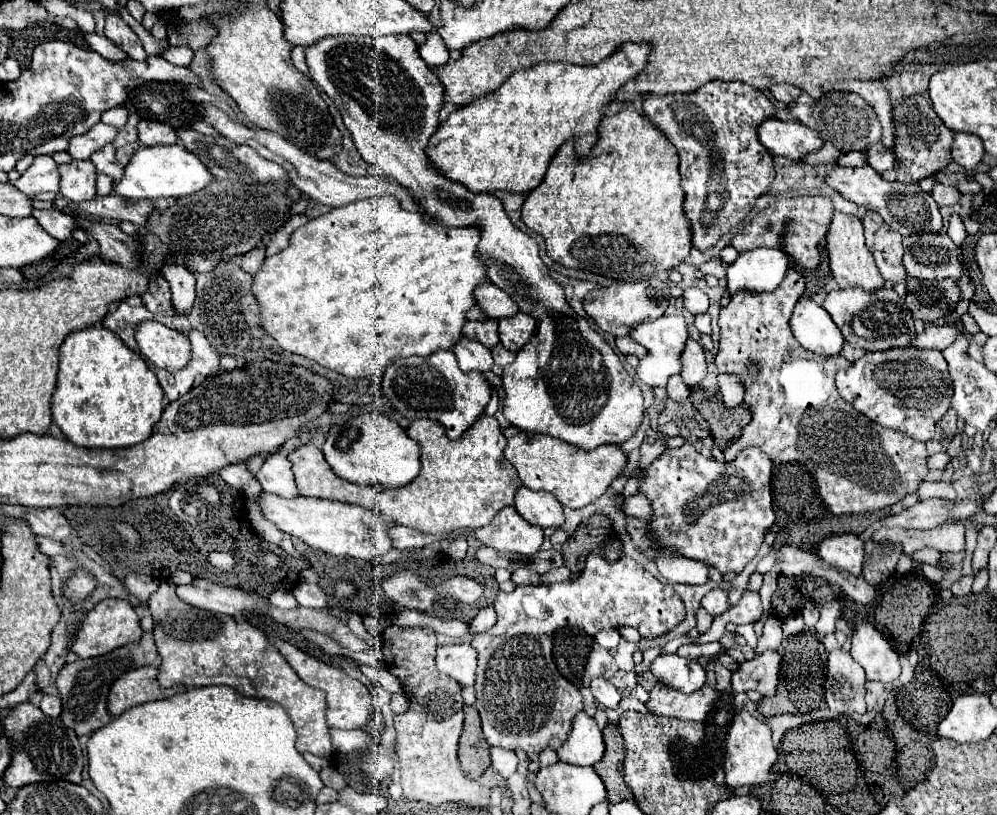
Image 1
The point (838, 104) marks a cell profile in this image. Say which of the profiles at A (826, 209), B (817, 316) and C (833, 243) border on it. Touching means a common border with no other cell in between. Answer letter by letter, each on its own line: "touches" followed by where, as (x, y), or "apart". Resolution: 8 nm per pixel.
A: apart
B: apart
C: apart

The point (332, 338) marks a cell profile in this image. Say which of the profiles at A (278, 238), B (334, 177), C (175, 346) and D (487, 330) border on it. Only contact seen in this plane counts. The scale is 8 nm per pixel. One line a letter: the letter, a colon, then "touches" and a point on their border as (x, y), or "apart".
A: touches (289, 238)
B: touches (381, 195)
C: apart
D: touches (464, 327)

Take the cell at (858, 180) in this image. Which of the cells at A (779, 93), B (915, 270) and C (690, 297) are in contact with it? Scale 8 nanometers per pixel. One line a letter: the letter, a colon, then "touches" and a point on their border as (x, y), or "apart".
A: apart
B: touches (921, 233)
C: apart

